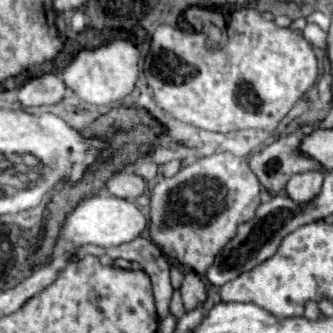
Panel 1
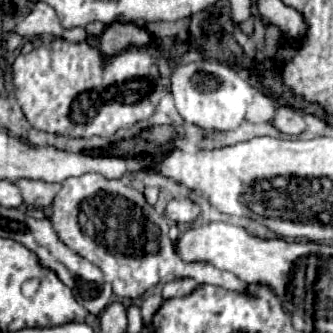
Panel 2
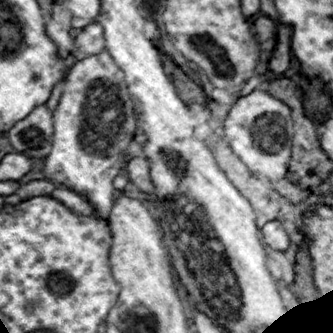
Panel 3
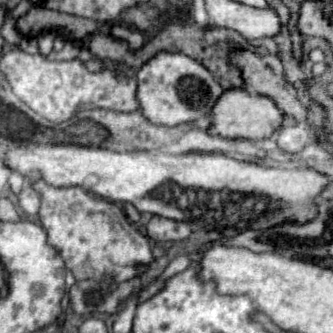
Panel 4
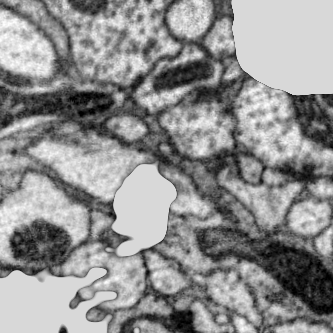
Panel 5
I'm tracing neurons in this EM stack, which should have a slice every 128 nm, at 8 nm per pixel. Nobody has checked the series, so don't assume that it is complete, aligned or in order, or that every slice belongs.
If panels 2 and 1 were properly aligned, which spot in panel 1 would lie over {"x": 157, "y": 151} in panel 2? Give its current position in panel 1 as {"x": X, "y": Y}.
{"x": 158, "y": 127}

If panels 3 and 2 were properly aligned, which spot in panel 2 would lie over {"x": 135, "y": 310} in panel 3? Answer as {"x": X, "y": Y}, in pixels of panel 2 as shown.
{"x": 302, "y": 281}

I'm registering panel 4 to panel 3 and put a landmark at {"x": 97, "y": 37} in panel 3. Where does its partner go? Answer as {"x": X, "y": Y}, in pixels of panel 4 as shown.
{"x": 21, "y": 194}

